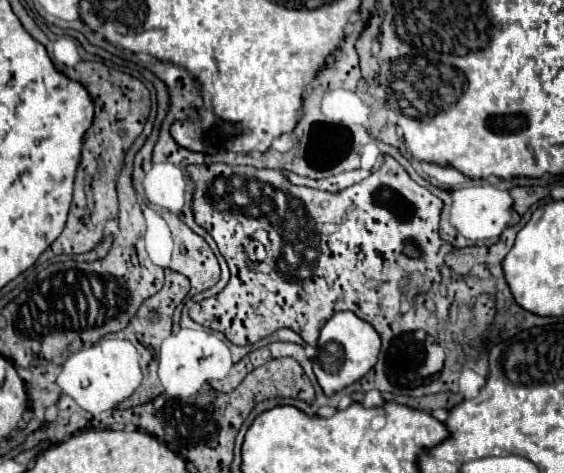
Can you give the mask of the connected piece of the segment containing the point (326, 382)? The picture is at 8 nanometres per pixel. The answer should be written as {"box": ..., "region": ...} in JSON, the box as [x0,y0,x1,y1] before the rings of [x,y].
{"box":[312,311,380,397],"region":[[[344,311],[344,313],[336,313],[330,321],[326,321],[326,325],[320,331],[316,349],[318,349],[318,353],[312,359],[314,375],[316,375],[324,395],[332,397],[334,393],[338,393],[344,387],[362,379],[376,365],[376,359],[380,353],[380,335],[376,333],[376,329],[370,323],[358,319],[350,311]]]}

